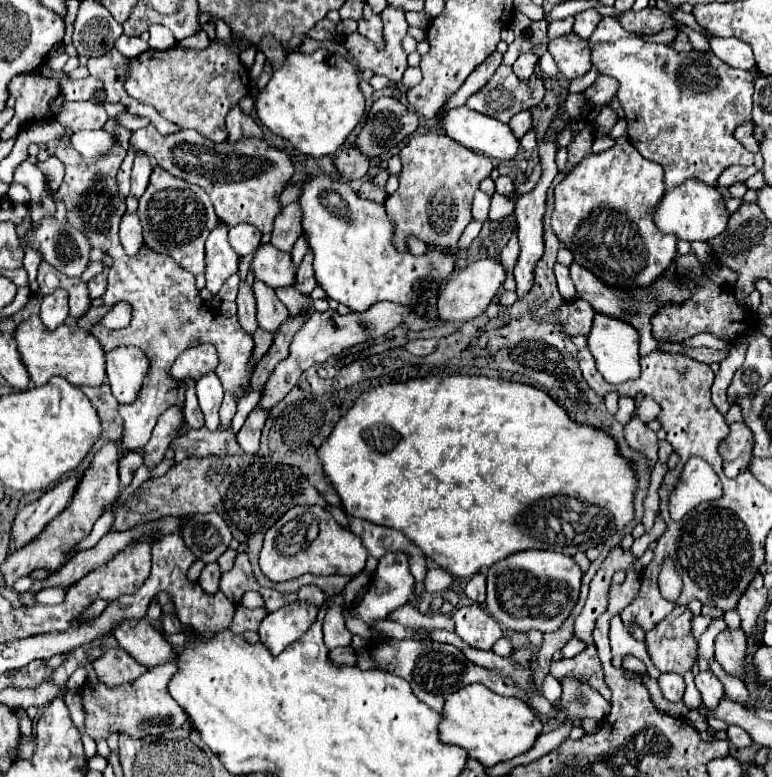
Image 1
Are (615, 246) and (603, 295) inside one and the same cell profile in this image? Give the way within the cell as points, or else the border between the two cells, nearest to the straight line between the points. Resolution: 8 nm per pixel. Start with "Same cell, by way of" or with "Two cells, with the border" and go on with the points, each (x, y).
Two cells, with the border (573, 261), (576, 261), (580, 266), (585, 266), (607, 285), (617, 287), (649, 286), (666, 270)

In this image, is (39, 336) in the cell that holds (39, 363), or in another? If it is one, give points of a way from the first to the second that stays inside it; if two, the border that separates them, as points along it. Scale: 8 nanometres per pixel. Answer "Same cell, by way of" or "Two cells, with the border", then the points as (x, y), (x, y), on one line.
Same cell, by way of (37, 348)

